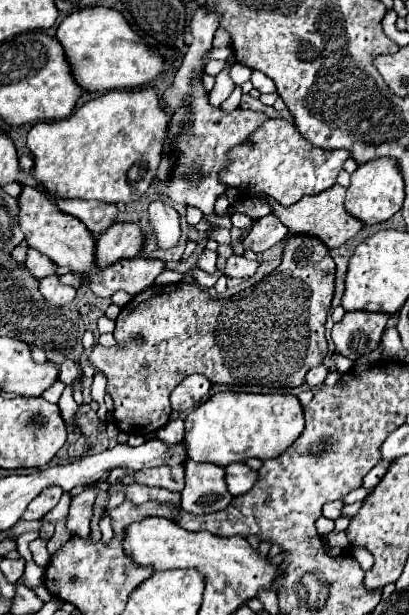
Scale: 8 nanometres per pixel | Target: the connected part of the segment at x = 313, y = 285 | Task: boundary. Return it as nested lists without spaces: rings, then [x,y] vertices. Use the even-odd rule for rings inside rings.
[[[301,235],[301,237],[291,237],[287,243],[285,243],[285,253],[283,253],[283,261],[281,265],[271,273],[267,275],[263,281],[255,283],[253,287],[229,297],[229,299],[213,299],[205,289],[199,289],[195,283],[175,283],[175,285],[153,285],[149,289],[145,289],[143,293],[135,295],[133,301],[129,301],[117,321],[115,321],[115,339],[117,343],[125,343],[125,347],[111,347],[111,349],[105,349],[101,345],[95,345],[89,359],[91,363],[101,371],[105,373],[107,377],[107,393],[113,397],[113,403],[115,403],[115,409],[113,409],[113,417],[115,417],[115,423],[119,427],[119,431],[123,433],[129,433],[129,435],[147,435],[147,433],[155,433],[157,429],[161,429],[167,421],[169,421],[169,415],[171,415],[171,403],[169,397],[171,391],[183,381],[183,377],[187,375],[193,375],[193,373],[201,373],[205,375],[211,383],[223,383],[223,385],[263,385],[263,387],[301,387],[305,383],[305,375],[309,369],[313,369],[315,365],[319,365],[327,353],[327,339],[325,339],[325,319],[327,319],[327,313],[331,309],[331,299],[333,299],[333,293],[335,293],[335,261],[331,259],[329,255],[329,249],[315,237],[307,237],[307,235]],[[137,323],[145,323],[143,325],[143,337],[141,337],[141,345],[135,343],[137,339]]]

